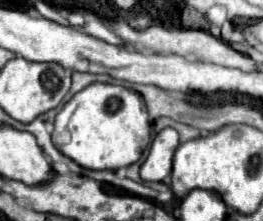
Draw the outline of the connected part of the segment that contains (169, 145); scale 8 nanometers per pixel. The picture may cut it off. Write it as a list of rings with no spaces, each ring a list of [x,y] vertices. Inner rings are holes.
[[[173,128],[161,130],[149,148],[145,162],[141,164],[141,178],[145,182],[167,180],[171,174],[171,160],[173,160],[173,152],[177,146],[179,146],[177,130]]]

